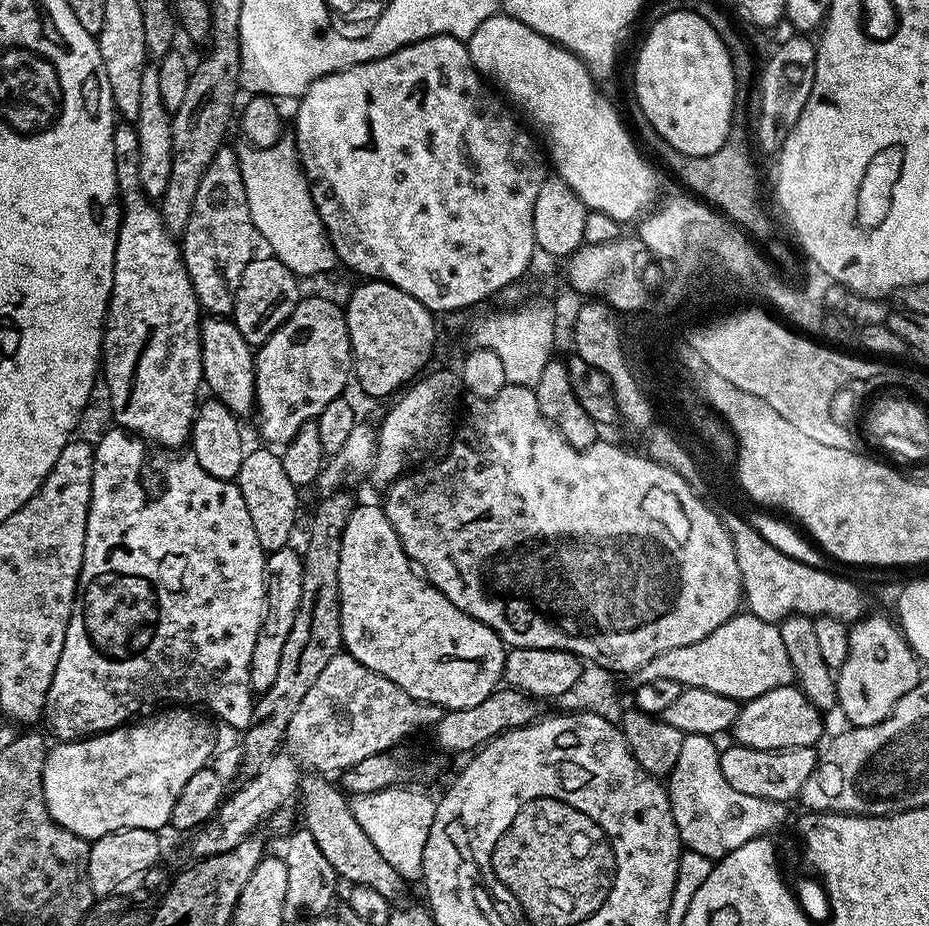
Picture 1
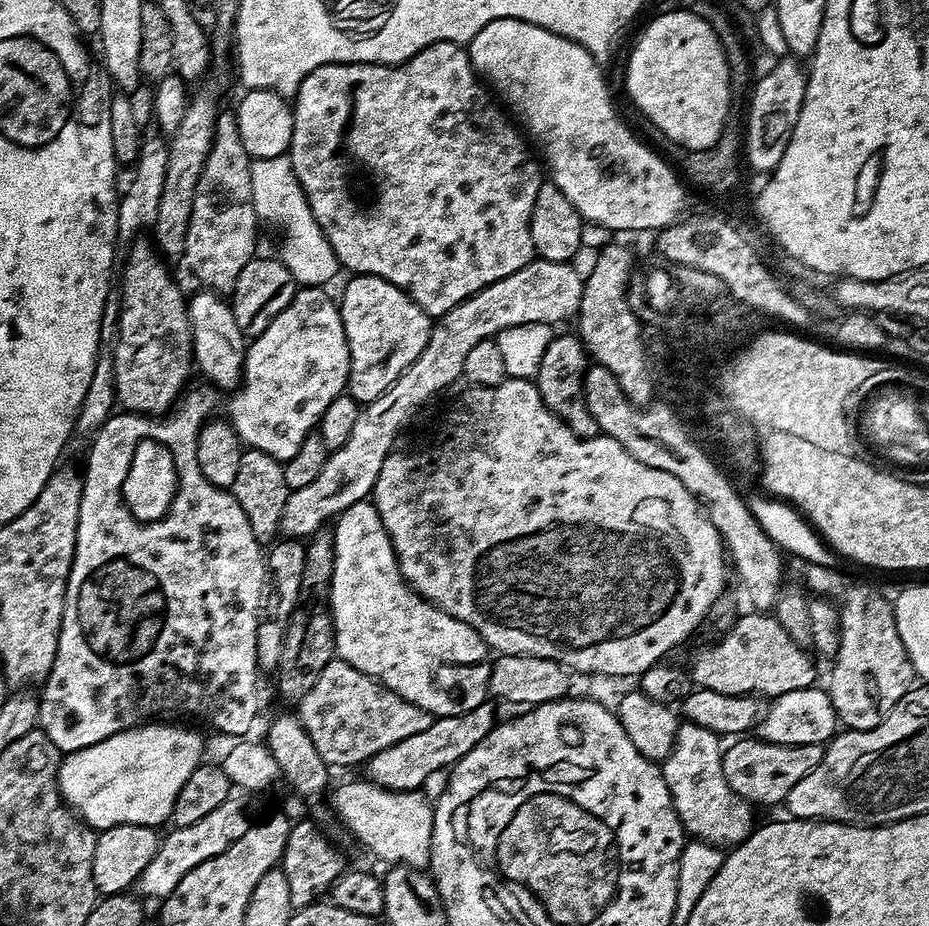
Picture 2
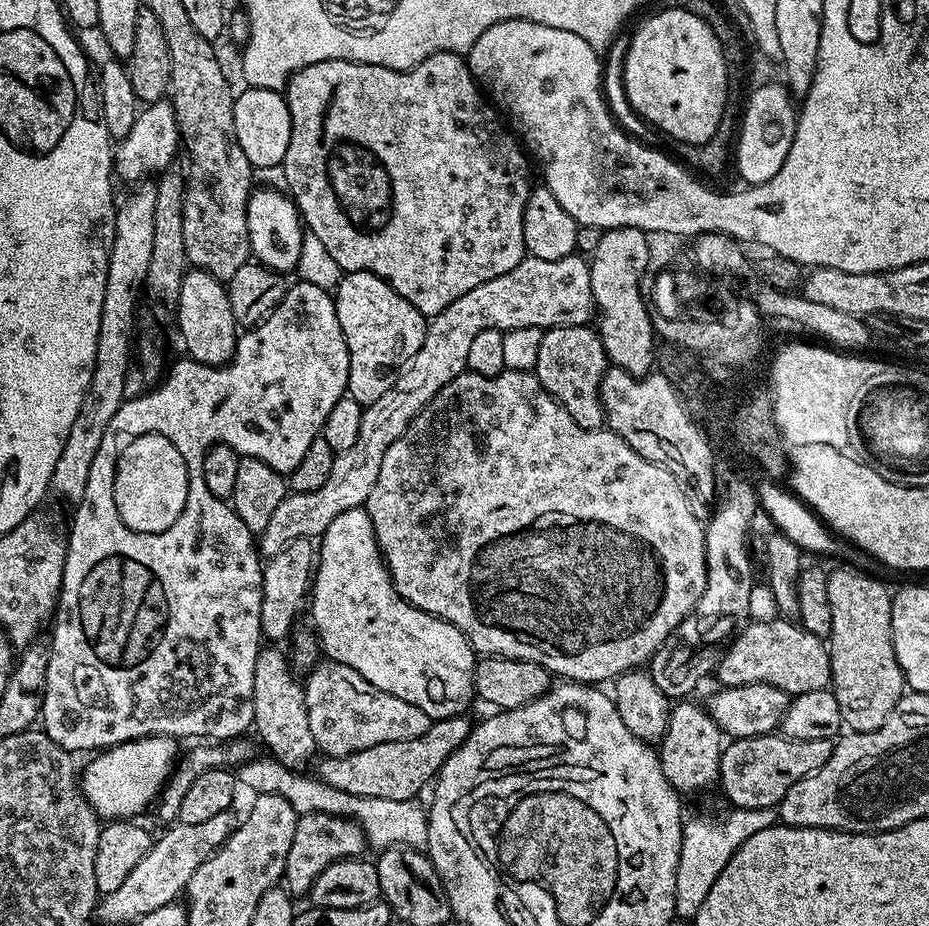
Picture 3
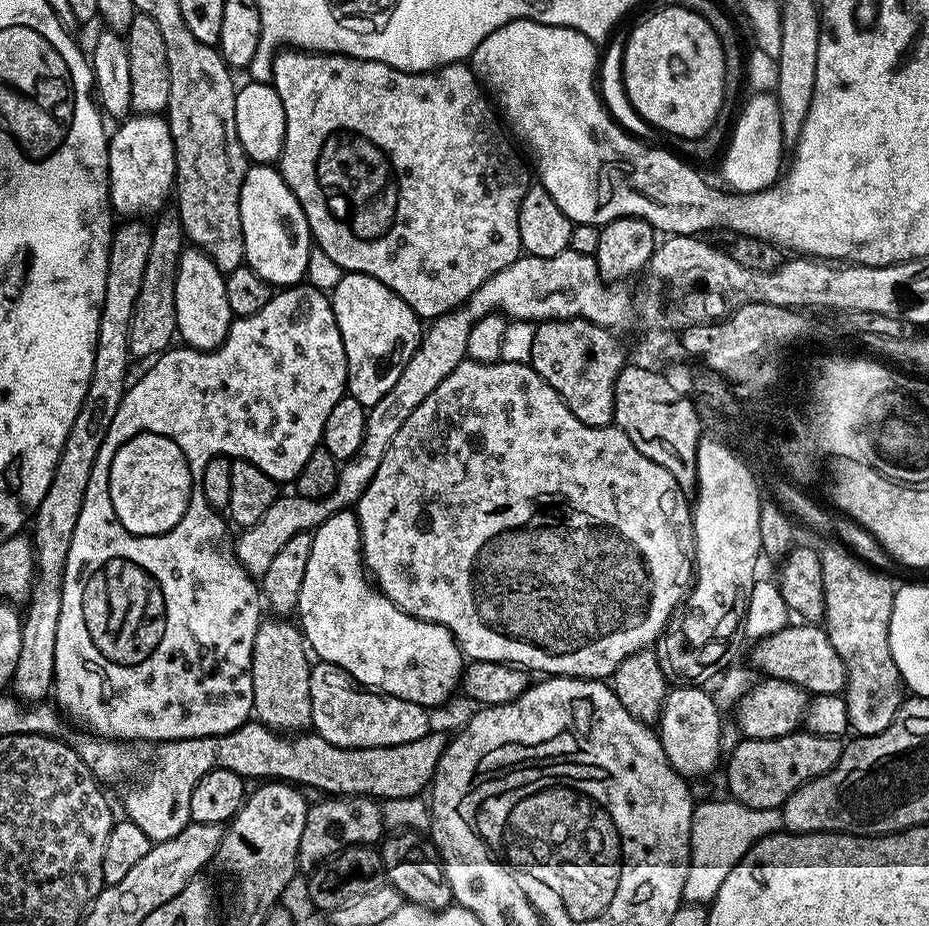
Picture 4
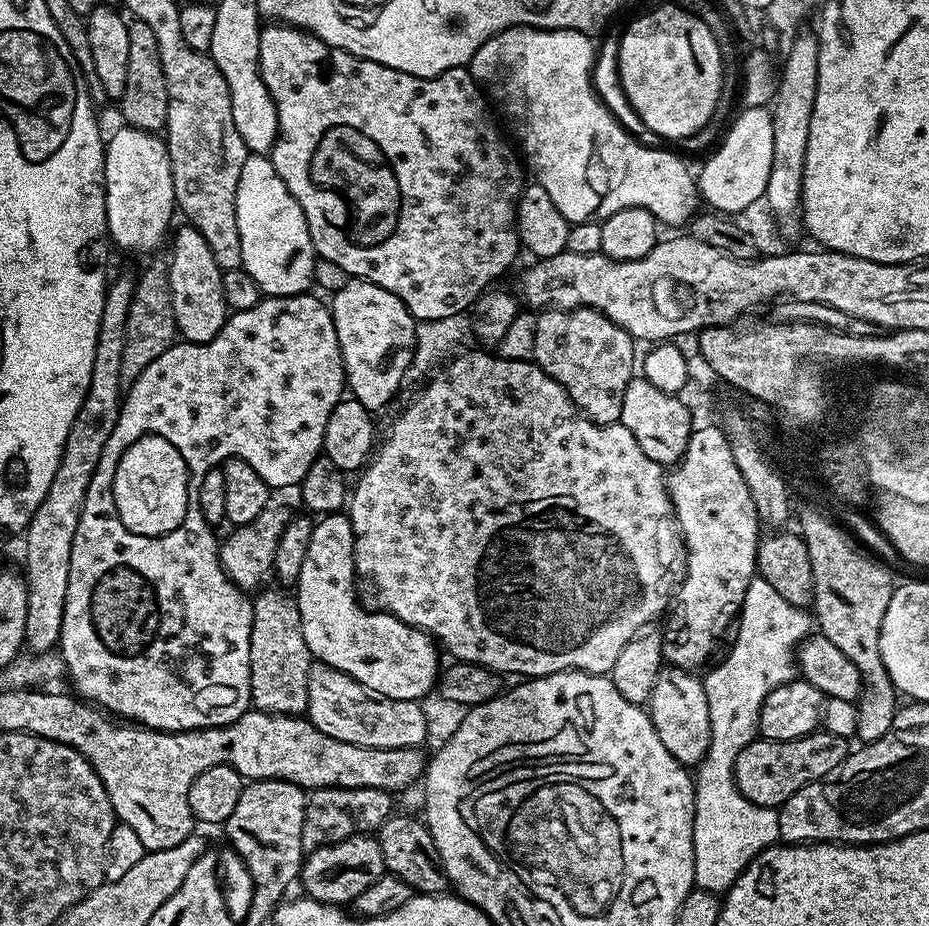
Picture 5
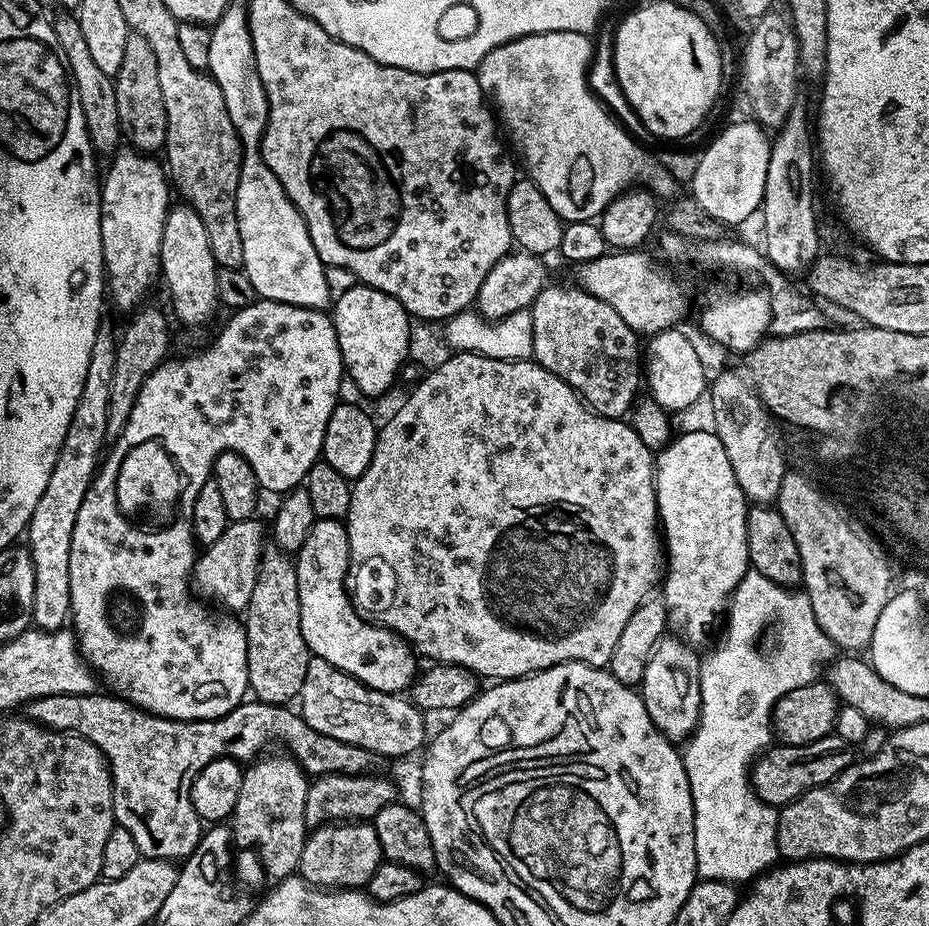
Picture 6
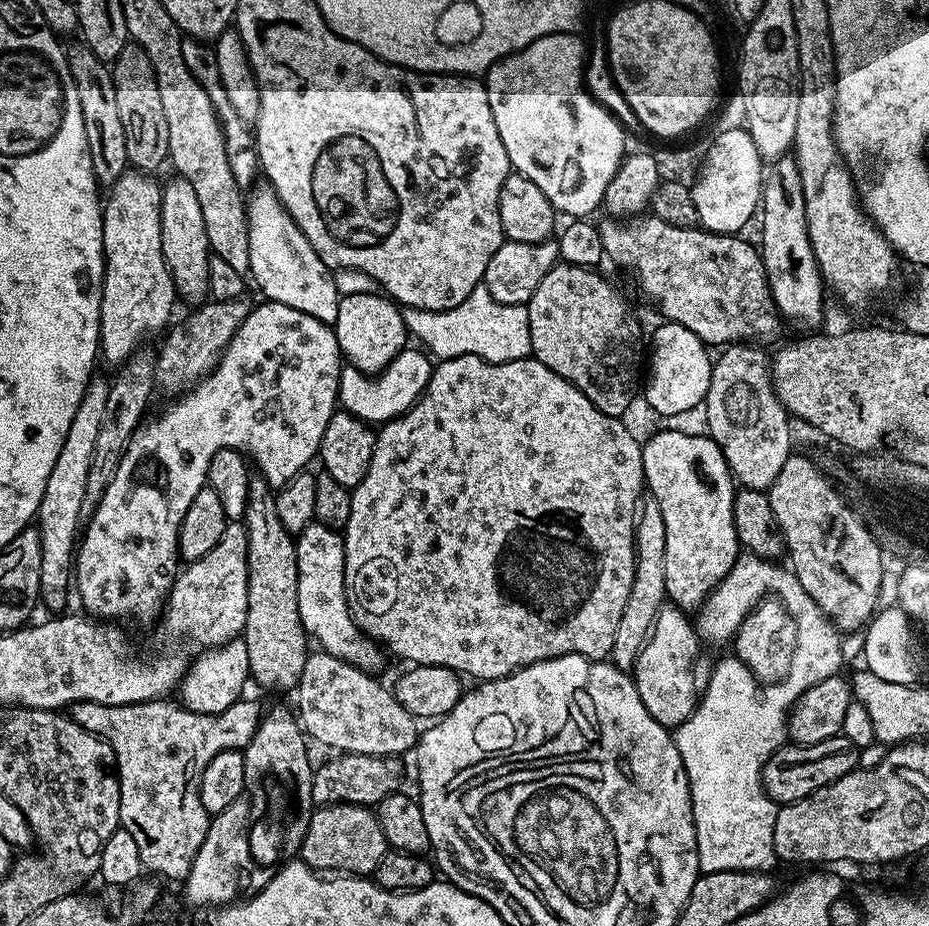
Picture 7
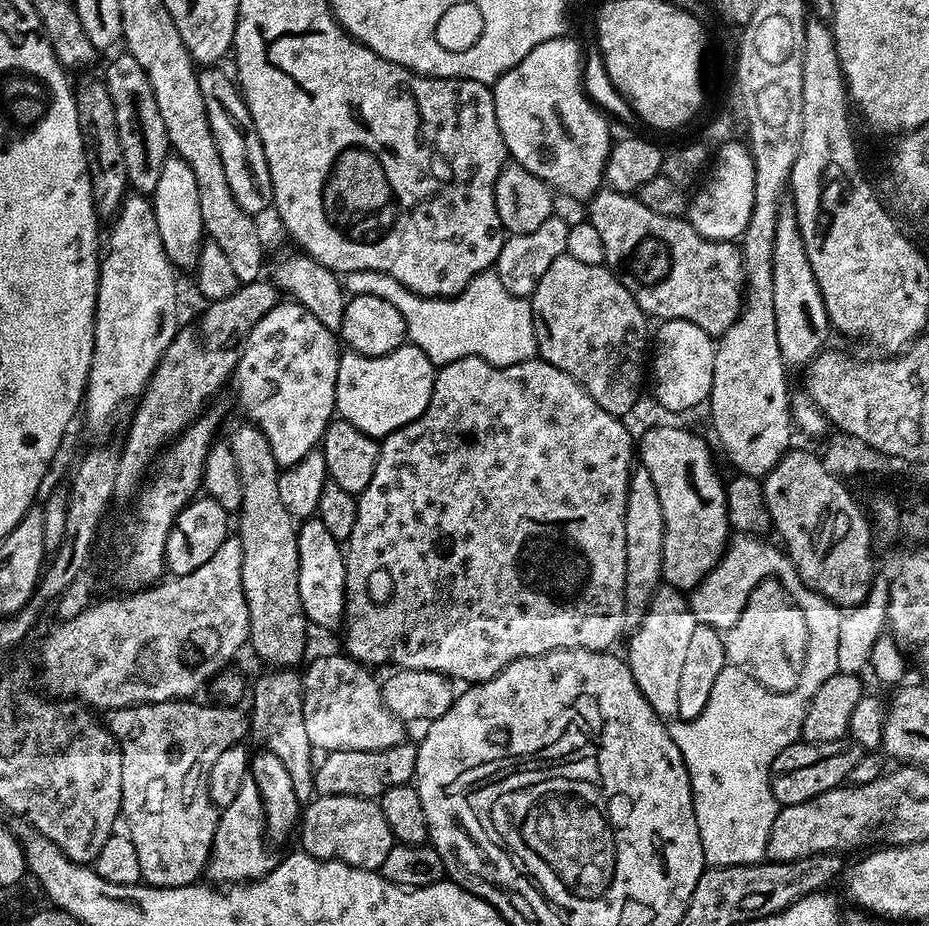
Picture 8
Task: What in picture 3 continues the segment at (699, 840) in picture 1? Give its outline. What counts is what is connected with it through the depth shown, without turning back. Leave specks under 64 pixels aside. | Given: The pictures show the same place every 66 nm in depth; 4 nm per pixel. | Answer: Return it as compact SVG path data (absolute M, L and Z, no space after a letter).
M692 702L672 704L672 713L666 726L666 734L658 745L660 769L677 792L700 792L717 783L720 778L720 754L722 751L722 733L710 718L707 707Z

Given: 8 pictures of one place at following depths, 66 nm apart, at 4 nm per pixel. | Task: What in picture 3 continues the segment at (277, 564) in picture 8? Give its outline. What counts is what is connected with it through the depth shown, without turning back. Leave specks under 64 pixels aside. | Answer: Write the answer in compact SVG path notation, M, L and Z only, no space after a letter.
M264 646L261 647L258 658L256 659L256 665L254 666L254 718L252 719L254 725L254 732L260 735L260 740L269 748L267 750L273 760L278 763L284 764L286 767L295 770L304 770L308 763L312 760L312 755L317 755L318 749L314 742L314 734L310 731L310 714L306 710L306 702L304 701L304 684L302 683L301 677L297 673L293 672L292 664L288 661L287 651L280 646Z

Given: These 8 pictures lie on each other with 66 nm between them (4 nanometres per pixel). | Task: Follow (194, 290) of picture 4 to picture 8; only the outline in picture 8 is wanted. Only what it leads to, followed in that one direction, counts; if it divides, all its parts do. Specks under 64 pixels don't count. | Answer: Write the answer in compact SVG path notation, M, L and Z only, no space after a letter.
M169 155L150 199L154 218L158 218L158 234L162 234L166 258L170 258L173 268L177 270L195 269L200 245L204 243L206 233L202 222L202 206L198 203L198 181L194 178L194 170L190 170L190 166L186 166L180 156Z

